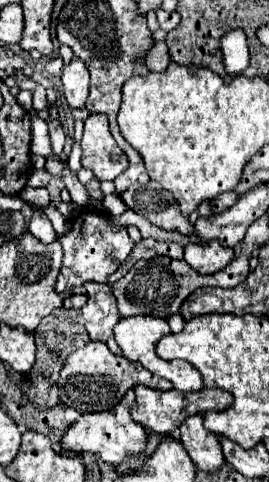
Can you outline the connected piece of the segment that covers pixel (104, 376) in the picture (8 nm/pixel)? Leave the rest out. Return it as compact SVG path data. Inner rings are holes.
M88 342L84 348L70 354L66 358L64 368L60 370L60 378L58 378L60 402L64 406L74 408L80 414L102 412L106 408L112 408L114 404L118 404L122 400L124 392L134 388L136 384L144 384L154 390L170 390L172 388L172 384L168 380L148 372L140 364L132 364L124 356L114 356L104 342Z

